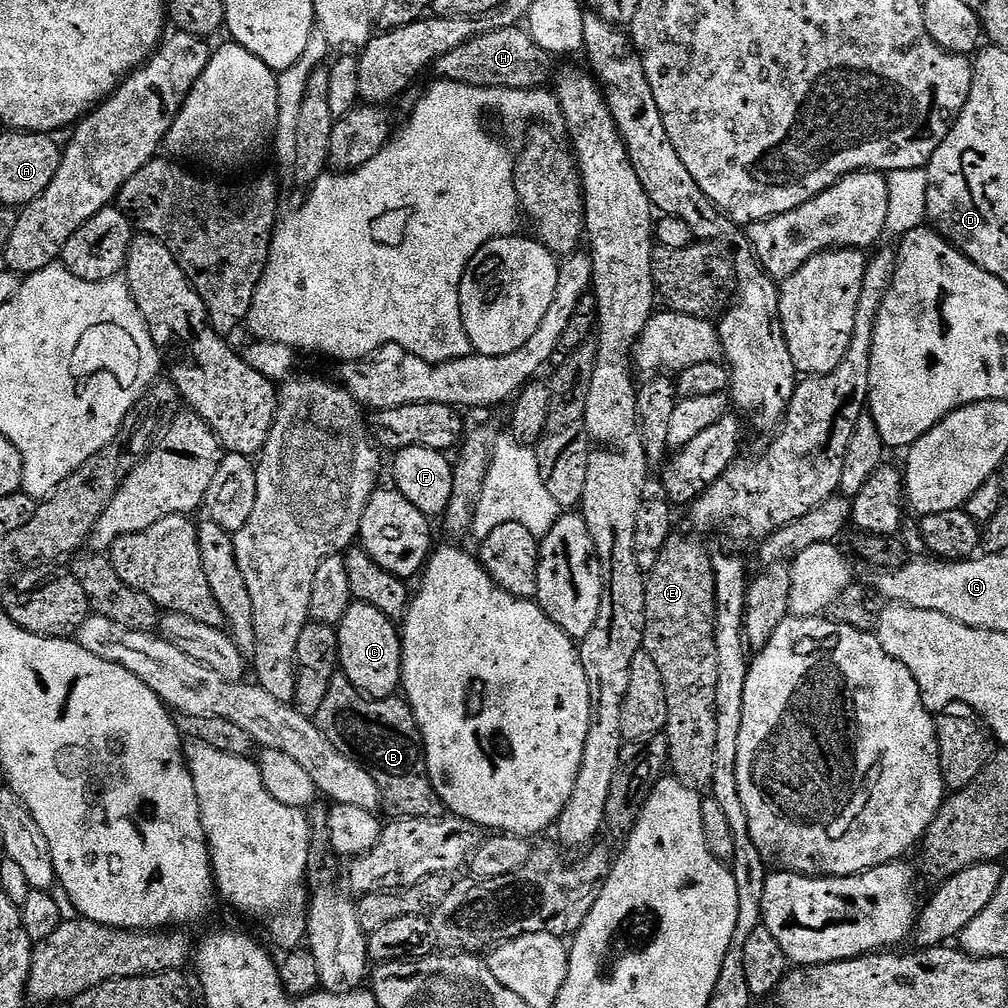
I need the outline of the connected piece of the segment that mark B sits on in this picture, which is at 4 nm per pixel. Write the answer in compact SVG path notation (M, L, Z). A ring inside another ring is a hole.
M337 674L330 682L330 690L326 690L326 698L322 698L322 706L314 719L318 730L322 730L334 750L361 764L372 775L374 782L378 782L383 807L388 807L393 812L393 817L405 820L438 820L445 815L444 803L434 790L428 773L428 759L424 756L420 727L416 724L407 699L394 695L385 700L371 700L369 696L360 695L343 674Z

